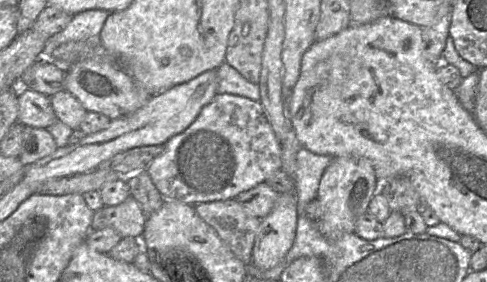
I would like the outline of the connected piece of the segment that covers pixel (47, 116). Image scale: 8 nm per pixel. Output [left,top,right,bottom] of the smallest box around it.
[17,86,57,129]

